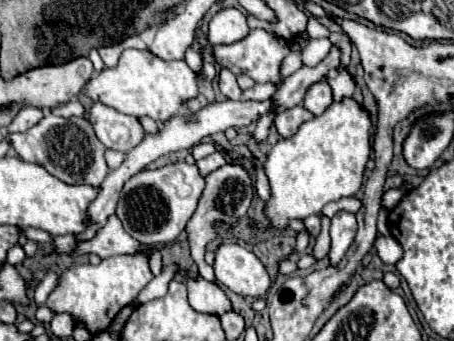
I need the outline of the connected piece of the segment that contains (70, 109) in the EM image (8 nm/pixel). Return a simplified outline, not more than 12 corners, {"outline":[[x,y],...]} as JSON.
{"outline":[[79,100],[53,108],[59,116],[83,116],[85,108]]}

